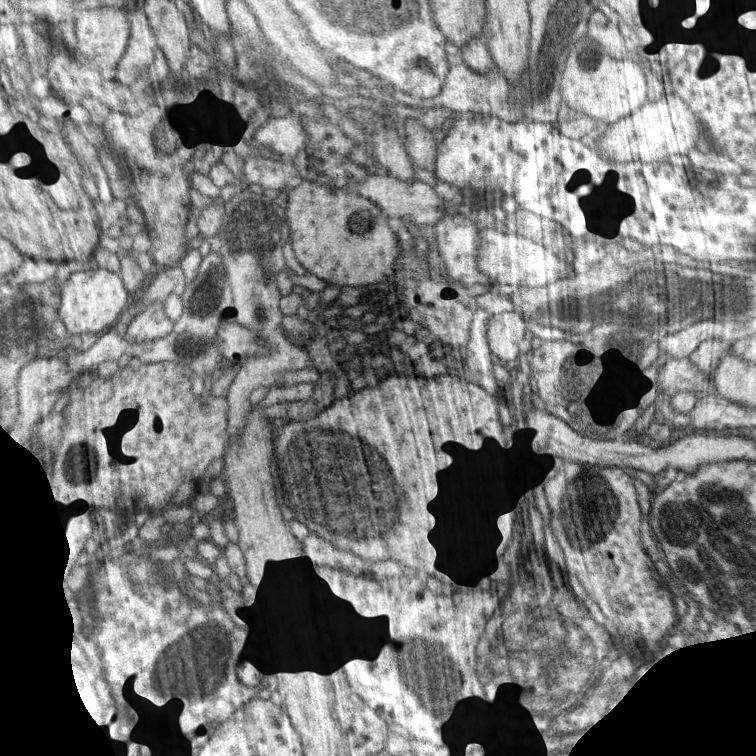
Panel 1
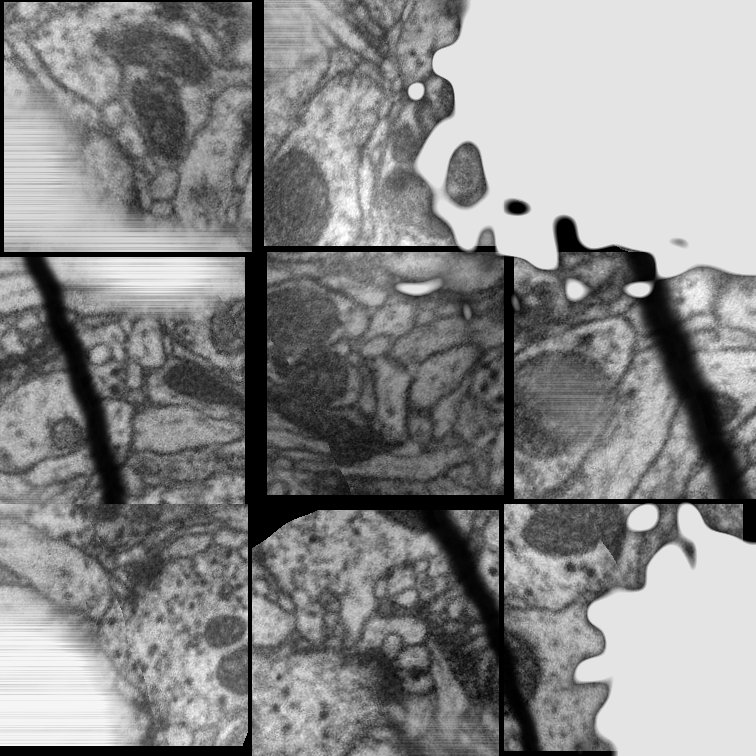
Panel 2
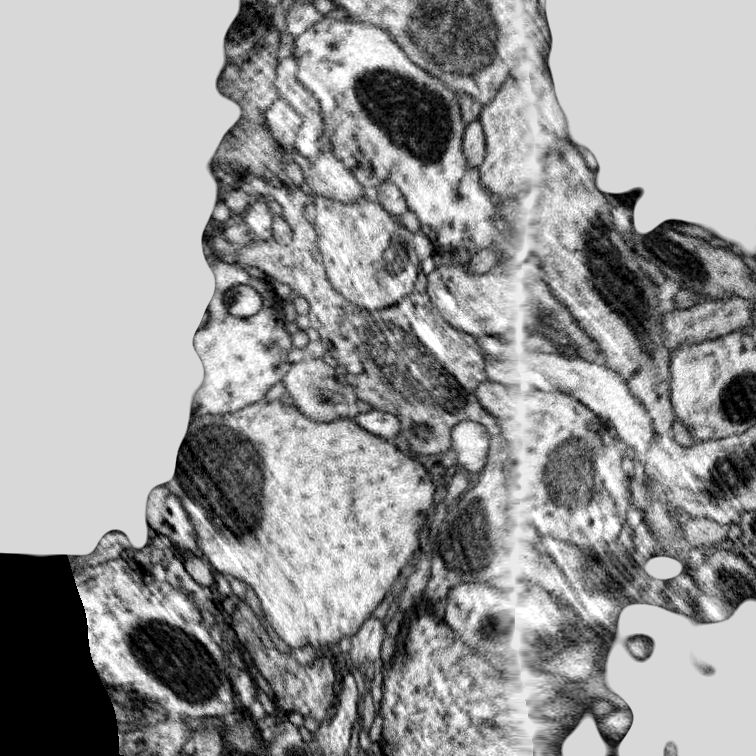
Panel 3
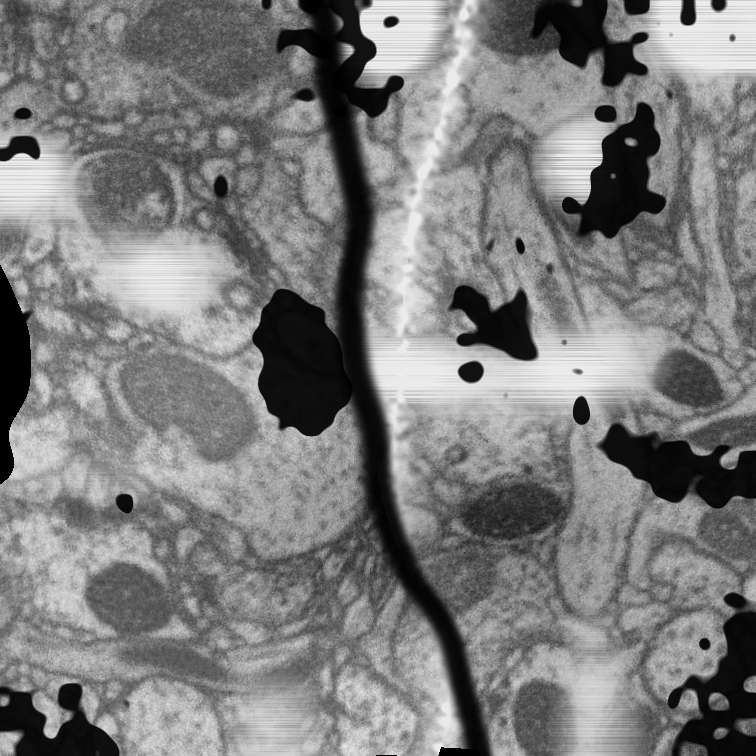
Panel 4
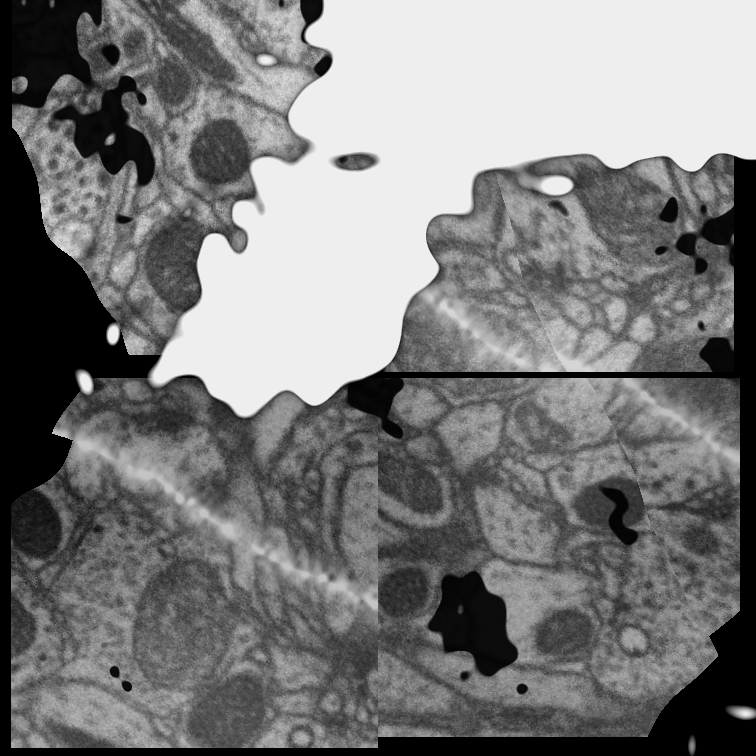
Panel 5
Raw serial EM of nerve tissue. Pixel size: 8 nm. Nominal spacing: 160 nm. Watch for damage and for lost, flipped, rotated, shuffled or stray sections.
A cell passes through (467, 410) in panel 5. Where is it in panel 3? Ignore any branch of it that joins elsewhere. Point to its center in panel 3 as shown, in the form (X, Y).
(480, 307)

